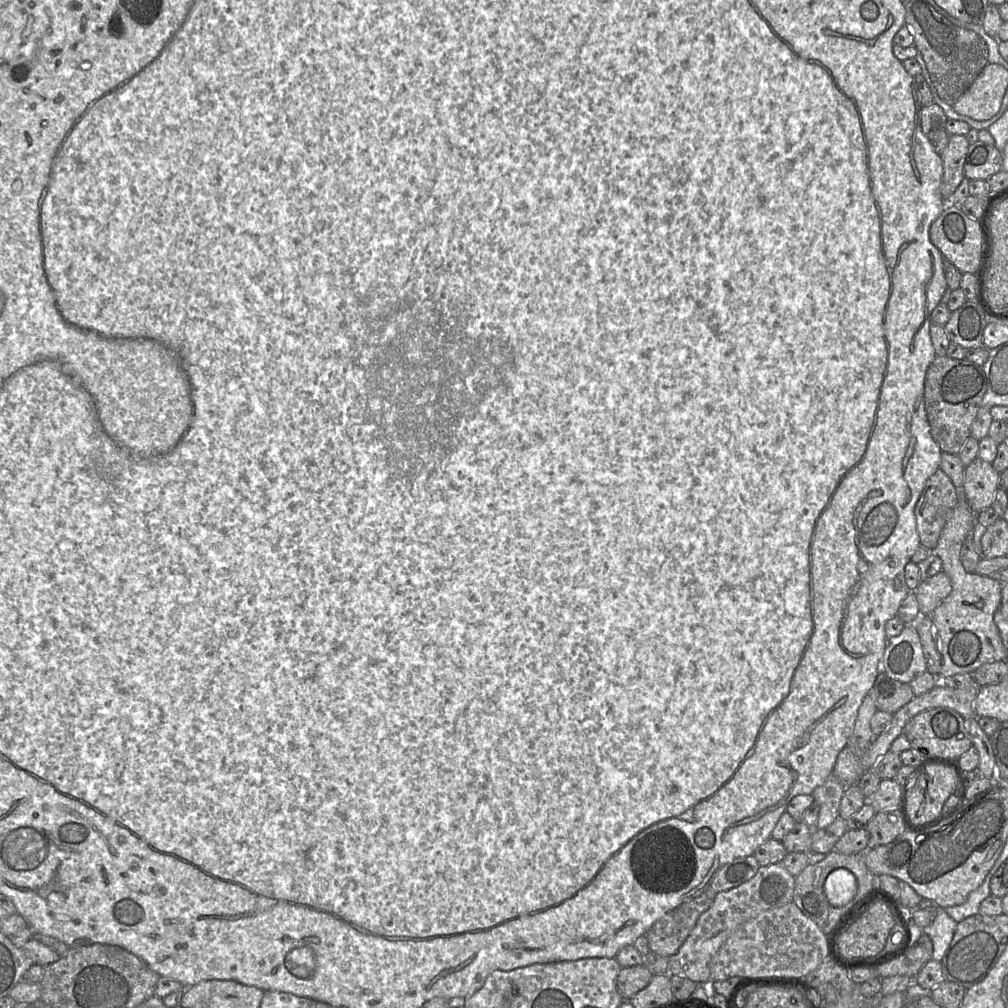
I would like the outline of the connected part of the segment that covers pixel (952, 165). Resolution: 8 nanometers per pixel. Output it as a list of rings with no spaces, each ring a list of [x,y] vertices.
[[[950,135],[949,142],[941,154],[943,175],[941,195],[945,202],[951,202],[952,195],[965,178],[964,164],[970,143],[964,135]]]

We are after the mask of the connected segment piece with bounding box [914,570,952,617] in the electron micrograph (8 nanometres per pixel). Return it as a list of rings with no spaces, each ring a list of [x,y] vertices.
[[[942,570],[922,580],[914,590],[921,616],[929,616],[951,593],[952,585],[948,575]]]

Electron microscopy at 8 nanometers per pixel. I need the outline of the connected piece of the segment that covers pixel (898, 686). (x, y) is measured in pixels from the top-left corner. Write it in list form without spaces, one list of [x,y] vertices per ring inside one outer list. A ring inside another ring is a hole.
[[[880,672],[870,691],[877,710],[896,713],[915,696],[909,683],[903,683]]]

